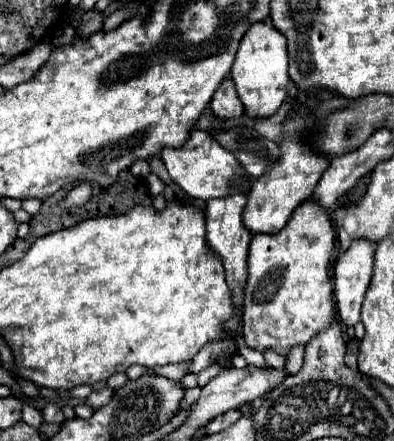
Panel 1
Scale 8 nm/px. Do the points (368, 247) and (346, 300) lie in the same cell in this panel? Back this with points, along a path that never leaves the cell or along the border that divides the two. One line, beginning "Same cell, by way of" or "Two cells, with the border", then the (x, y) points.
Same cell, by way of (360, 284)

